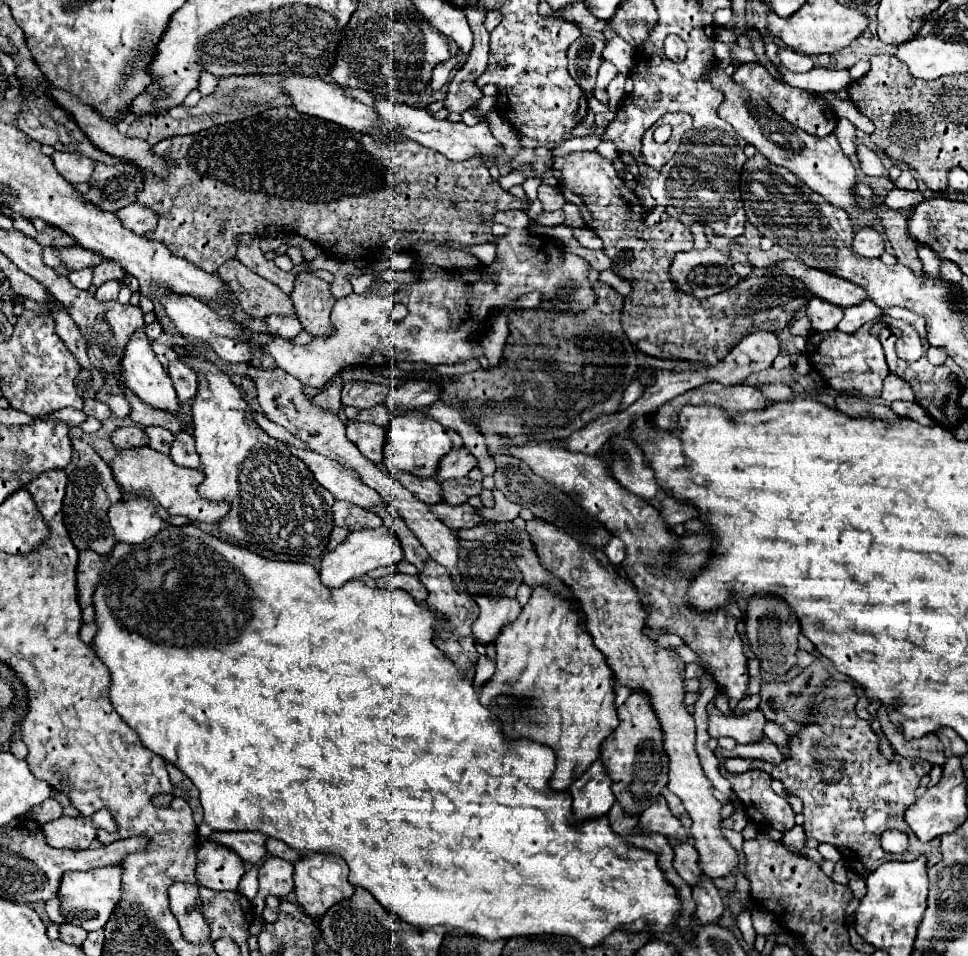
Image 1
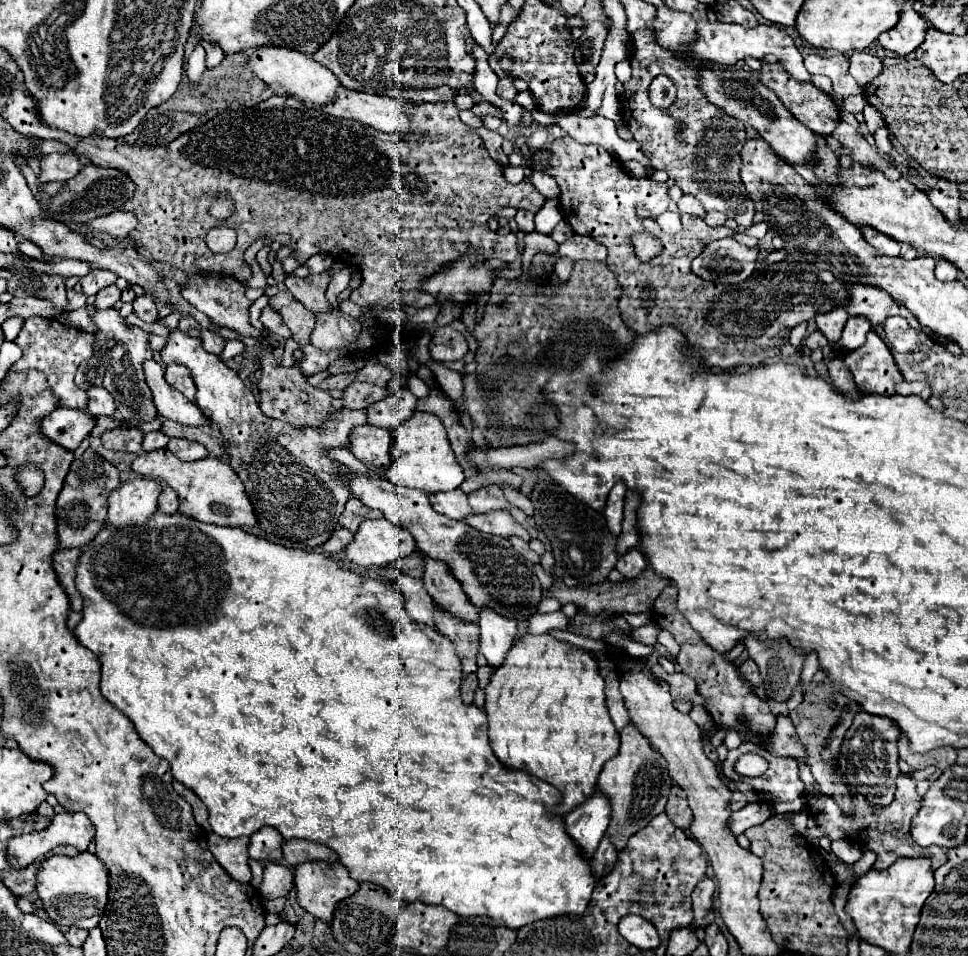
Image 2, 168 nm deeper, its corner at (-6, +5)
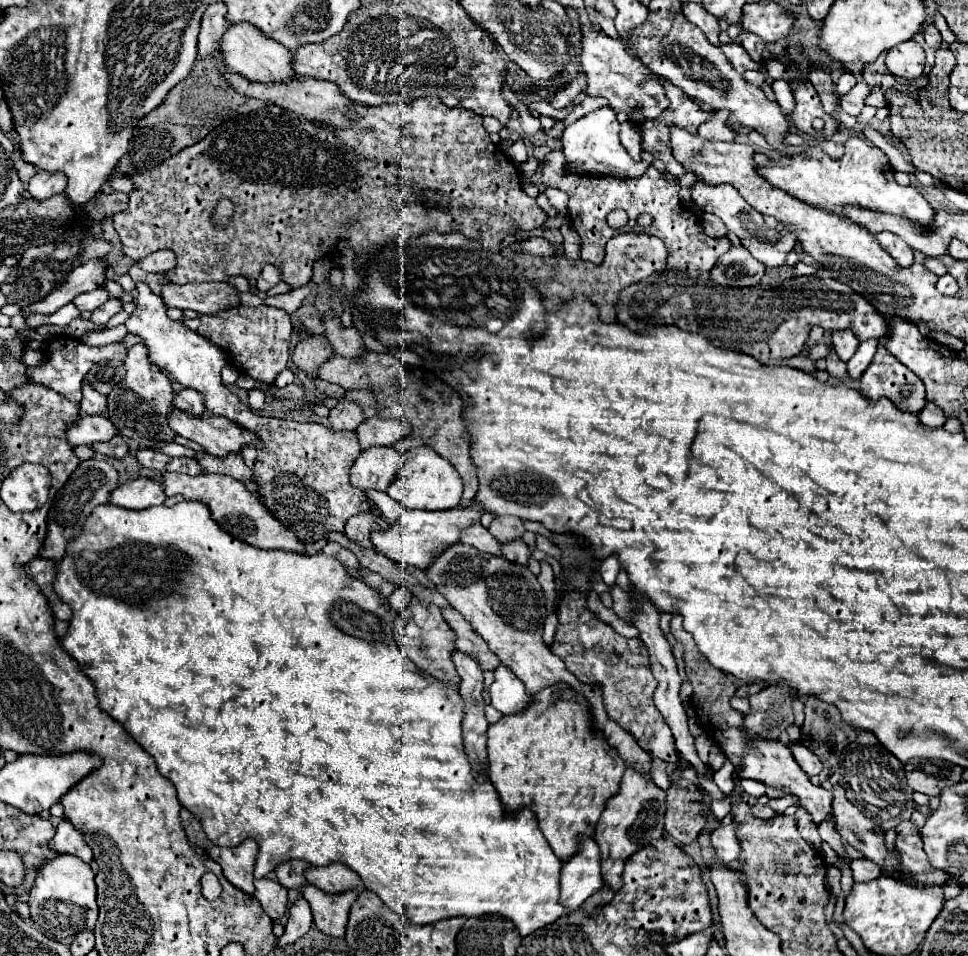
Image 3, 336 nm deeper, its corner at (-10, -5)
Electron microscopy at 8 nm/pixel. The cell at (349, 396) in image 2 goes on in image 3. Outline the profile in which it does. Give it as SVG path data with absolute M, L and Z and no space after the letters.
M339 400L337 406L331 408L327 418L329 418L329 426L335 432L343 432L343 430L355 430L363 422L363 412L357 404L349 400Z

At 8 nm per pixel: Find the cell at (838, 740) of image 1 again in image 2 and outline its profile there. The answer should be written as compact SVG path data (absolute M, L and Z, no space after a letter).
M899 774L897 776L897 790L895 790L895 798L889 806L871 806L869 800L865 796L859 796L853 788L853 814L845 814L837 802L833 800L833 796L827 794L803 794L805 804L809 814L815 818L817 826L825 832L825 836L829 840L851 840L855 842L859 848L869 848L875 852L877 860L875 860L875 870L885 870L889 868L897 858L907 856L907 858L919 858L919 856L937 856L937 866L941 866L947 860L947 854L943 848L921 848L919 844L915 844L913 836L911 836L911 818L915 816L915 812L919 810L919 800L921 796L915 790L915 780L911 774Z

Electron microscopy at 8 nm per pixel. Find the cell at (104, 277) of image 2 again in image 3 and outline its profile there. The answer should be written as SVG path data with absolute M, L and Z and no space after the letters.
M99 286L99 288L91 290L91 292L83 292L83 294L75 296L75 298L73 298L73 304L75 304L81 312L83 312L83 310L93 312L93 310L95 310L95 308L99 308L101 304L105 304L107 300L109 300L107 290L103 290L103 288Z

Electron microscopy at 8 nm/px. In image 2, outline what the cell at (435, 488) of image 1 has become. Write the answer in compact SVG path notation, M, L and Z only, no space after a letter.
M455 488L453 492L437 492L429 494L431 506L453 520L463 520L467 514L471 514L471 506L467 504L467 496L461 488Z

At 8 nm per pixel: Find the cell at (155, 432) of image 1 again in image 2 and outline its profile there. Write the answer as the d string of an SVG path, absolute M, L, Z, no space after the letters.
M147 432L145 434L145 438L143 438L143 446L145 446L145 450L149 452L149 450L157 450L157 448L165 448L167 446L167 442L169 442L169 438L163 434L163 432Z

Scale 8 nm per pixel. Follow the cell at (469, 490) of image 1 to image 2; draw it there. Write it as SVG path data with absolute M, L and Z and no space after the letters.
M495 484L481 486L479 490L475 490L467 496L469 496L469 506L473 508L473 512L487 512L487 510L497 510L497 508L507 508L509 506L501 488L495 486Z

